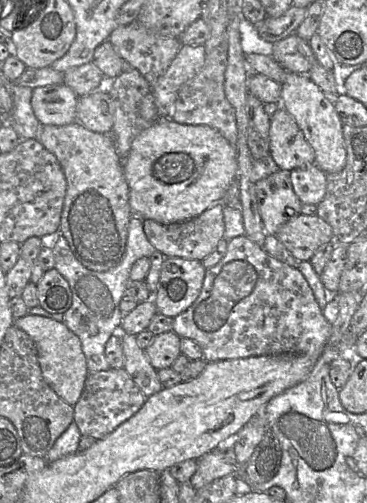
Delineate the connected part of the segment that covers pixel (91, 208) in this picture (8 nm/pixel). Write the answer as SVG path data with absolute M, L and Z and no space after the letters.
M79 122L64 126L41 125L37 139L58 160L67 190L60 230L76 259L87 269L108 271L117 266L125 253L133 211L129 186L111 135L92 132Z

